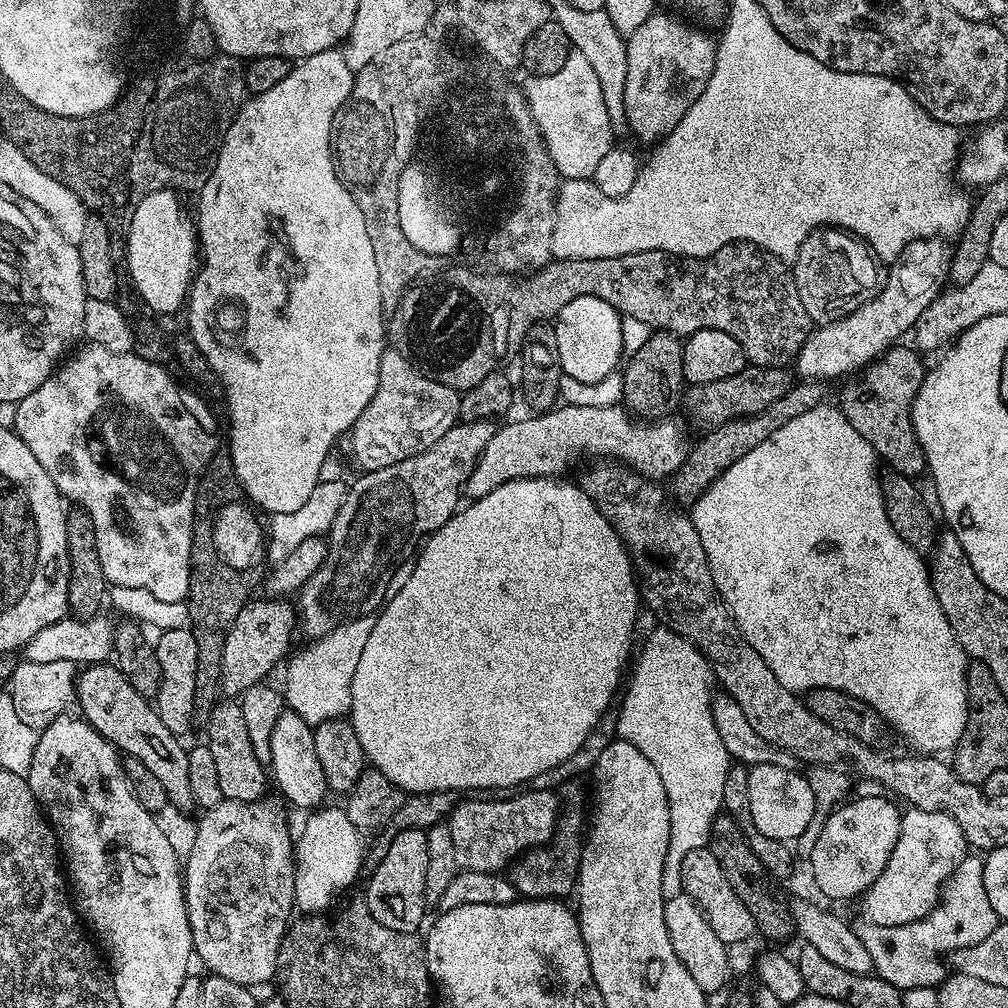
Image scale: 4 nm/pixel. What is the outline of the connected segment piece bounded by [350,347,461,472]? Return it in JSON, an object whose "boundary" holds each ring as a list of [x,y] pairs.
{"boundary":[[[389,347],[380,359],[374,398],[370,398],[370,406],[362,410],[350,433],[352,452],[361,469],[382,470],[382,466],[394,466],[394,462],[402,462],[434,446],[460,420],[460,398],[461,393],[426,378],[396,348]]]}

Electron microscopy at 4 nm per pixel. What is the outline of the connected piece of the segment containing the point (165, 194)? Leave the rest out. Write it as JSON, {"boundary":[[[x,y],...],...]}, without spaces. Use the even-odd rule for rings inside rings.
{"boundary":[[[172,189],[154,191],[136,204],[132,214],[126,239],[130,272],[128,278],[145,307],[153,313],[170,314],[179,307],[181,309],[187,301],[194,278],[198,258],[198,232],[193,215],[191,218],[183,200]]]}

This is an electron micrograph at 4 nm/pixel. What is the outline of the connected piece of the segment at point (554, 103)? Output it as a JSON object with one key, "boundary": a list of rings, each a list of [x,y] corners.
{"boundary":[[[571,49],[562,69],[552,75],[529,75],[526,79],[522,91],[555,168],[563,179],[591,179],[603,155],[613,148],[616,140],[593,67],[582,53]]]}

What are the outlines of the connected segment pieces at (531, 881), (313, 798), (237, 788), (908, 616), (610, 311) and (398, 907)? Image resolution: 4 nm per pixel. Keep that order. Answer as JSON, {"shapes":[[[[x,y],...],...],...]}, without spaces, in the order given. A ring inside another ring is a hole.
{"shapes":[[[[568,792],[562,796],[566,807],[558,820],[554,839],[538,848],[531,849],[511,865],[510,879],[521,897],[530,900],[554,900],[573,895],[580,874],[580,853],[582,851],[582,828],[580,819],[585,819],[586,812],[580,809],[580,796]]],[[[286,710],[274,722],[274,730],[270,734],[270,765],[271,775],[274,777],[274,784],[280,787],[280,792],[296,808],[308,808],[315,810],[325,803],[324,796],[328,792],[326,774],[322,774],[322,762],[318,762],[318,750],[314,750],[314,728],[313,725],[306,723],[298,714],[291,710]]],[[[232,698],[225,699],[213,707],[208,720],[206,731],[208,737],[206,743],[210,754],[214,754],[214,763],[218,769],[218,786],[222,786],[222,794],[225,800],[237,800],[238,802],[250,802],[259,800],[270,788],[270,776],[266,771],[266,765],[258,762],[254,754],[254,746],[250,746],[250,720],[244,717],[242,709],[236,705]]],[[[821,402],[816,408],[807,410],[796,418],[786,422],[766,441],[754,447],[752,452],[744,454],[729,466],[707,490],[691,505],[692,524],[698,530],[698,538],[702,538],[702,546],[706,550],[706,558],[710,562],[710,574],[714,578],[714,586],[720,591],[720,597],[728,605],[728,611],[736,619],[740,633],[754,646],[761,658],[774,672],[774,678],[786,686],[786,690],[797,694],[807,694],[815,688],[842,690],[878,710],[882,718],[888,721],[913,744],[920,754],[945,754],[955,749],[962,738],[962,730],[966,730],[968,717],[968,687],[966,674],[970,663],[965,656],[954,630],[950,630],[950,622],[946,622],[946,614],[942,614],[942,606],[938,606],[938,598],[932,589],[932,578],[929,565],[921,553],[916,552],[890,526],[890,518],[886,514],[884,499],[880,493],[881,469],[876,469],[878,457],[876,451],[846,422],[839,407],[827,408]]],[[[583,296],[562,306],[562,310],[556,315],[554,327],[558,338],[560,370],[569,381],[577,384],[597,384],[602,382],[602,378],[617,371],[626,352],[622,342],[621,319],[614,306],[610,306],[610,302],[604,302],[602,298]]],[[[408,829],[402,831],[390,848],[386,856],[371,869],[372,877],[368,880],[368,893],[364,900],[366,910],[381,923],[383,927],[399,932],[415,933],[424,920],[426,901],[426,838],[427,831],[422,829]]]]}

